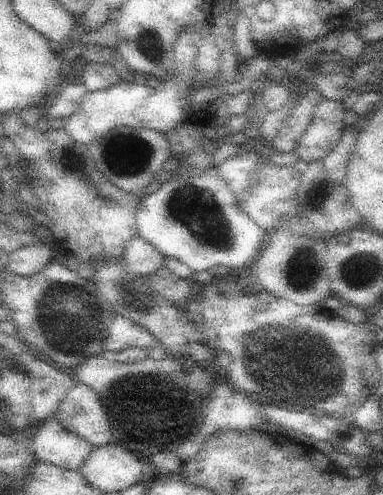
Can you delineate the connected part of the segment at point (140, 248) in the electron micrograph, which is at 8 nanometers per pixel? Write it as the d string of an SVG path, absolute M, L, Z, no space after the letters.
M134 235L125 246L124 260L133 274L148 277L164 264L165 258L152 243L139 235Z

